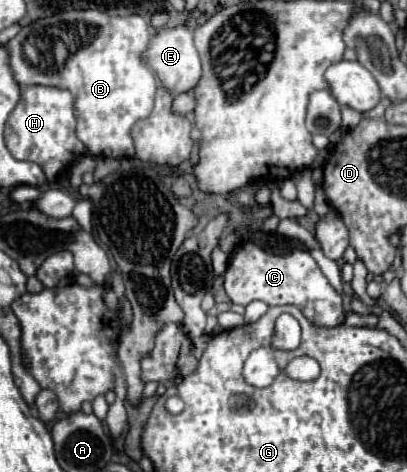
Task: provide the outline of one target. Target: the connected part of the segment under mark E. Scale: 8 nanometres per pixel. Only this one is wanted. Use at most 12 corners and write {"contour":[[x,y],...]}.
{"contour":[[165,29],[143,59],[169,91],[201,79],[193,33]]}

